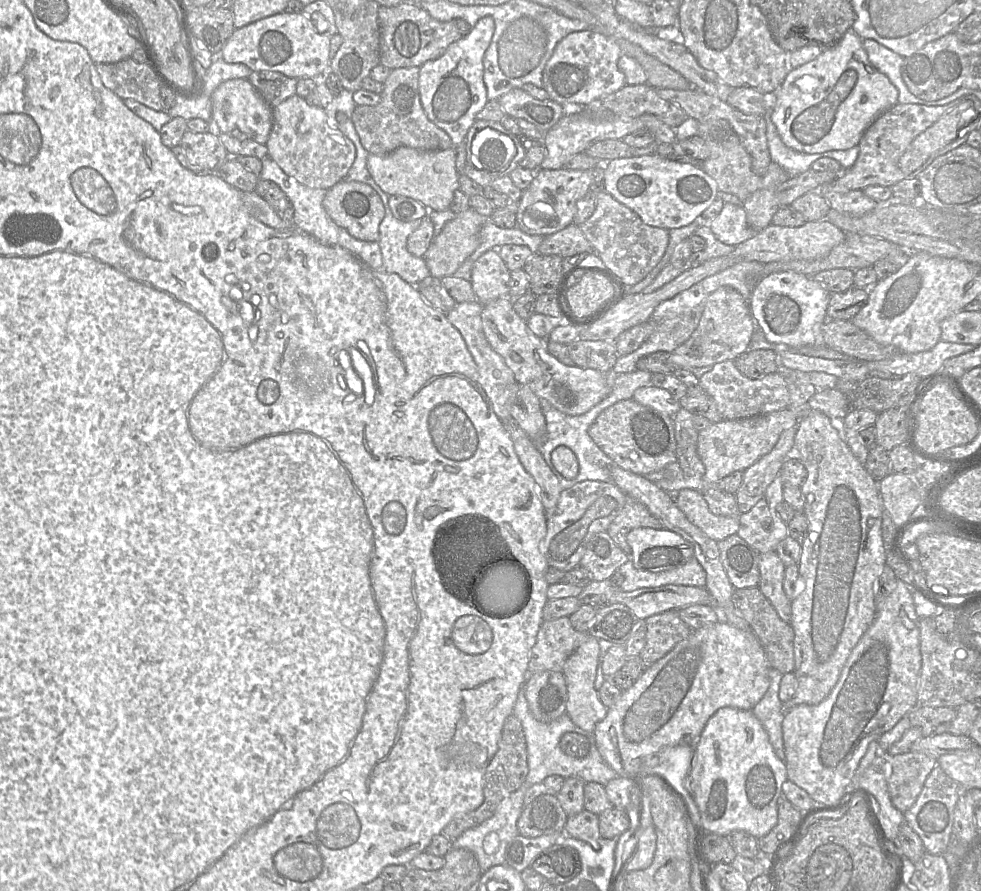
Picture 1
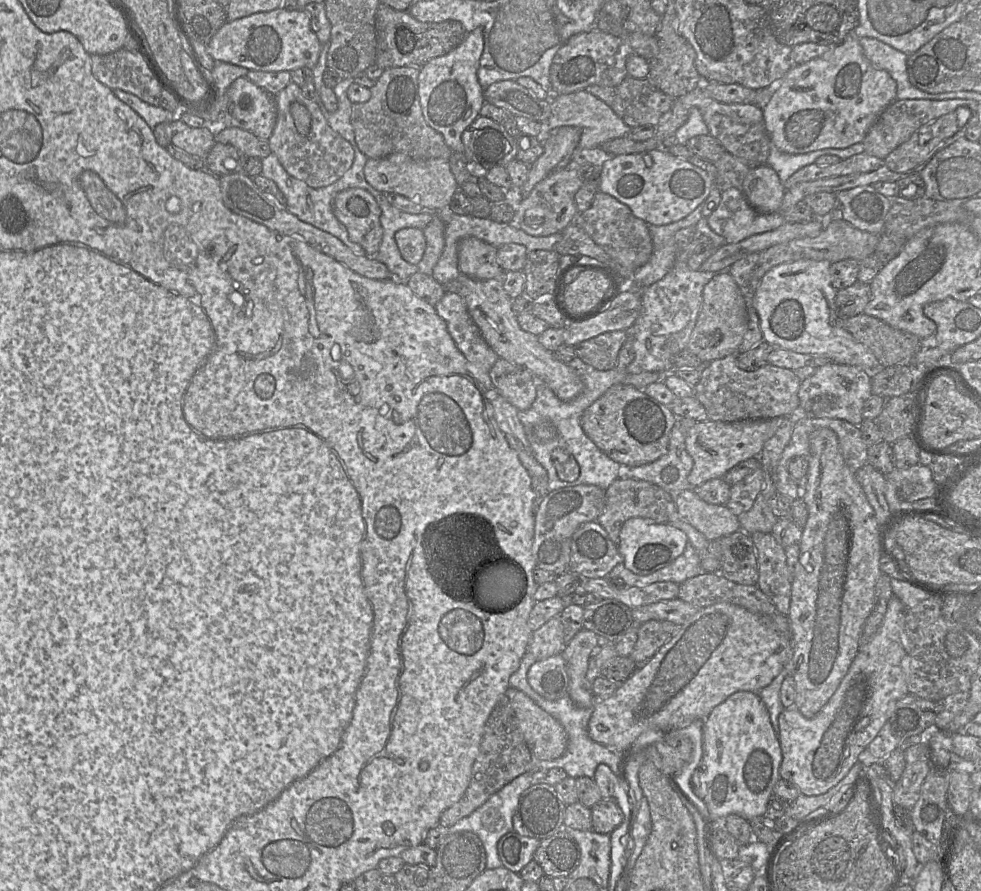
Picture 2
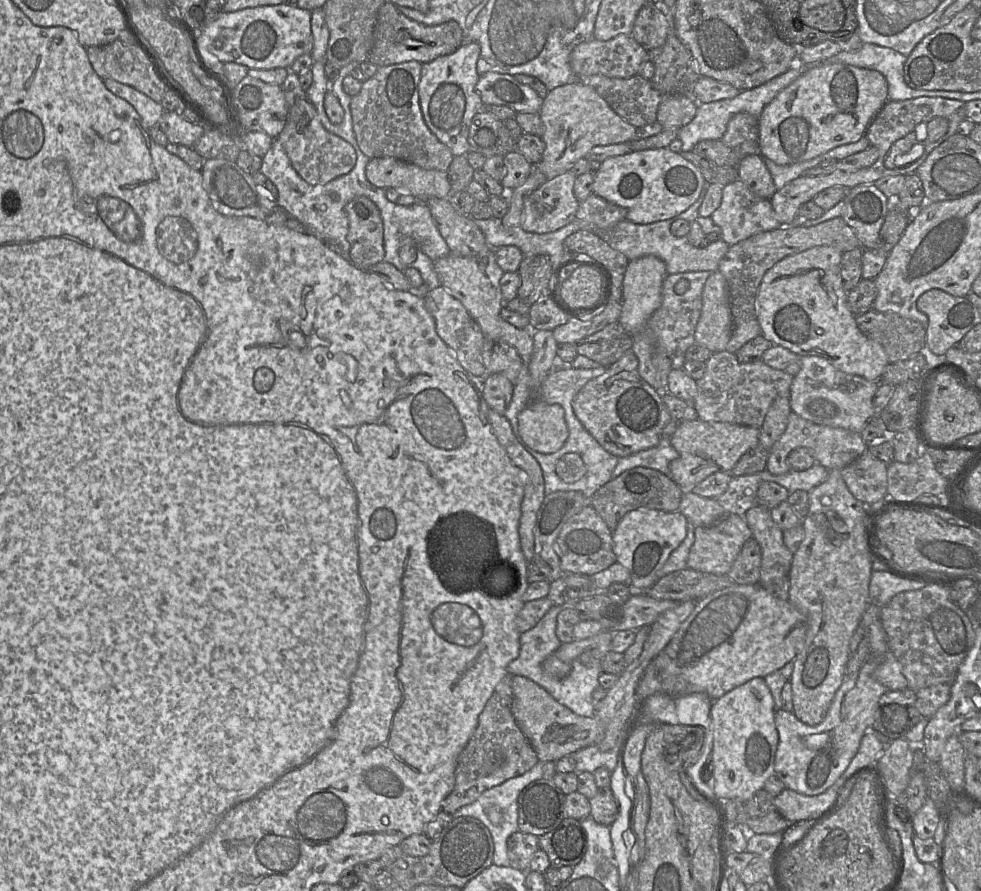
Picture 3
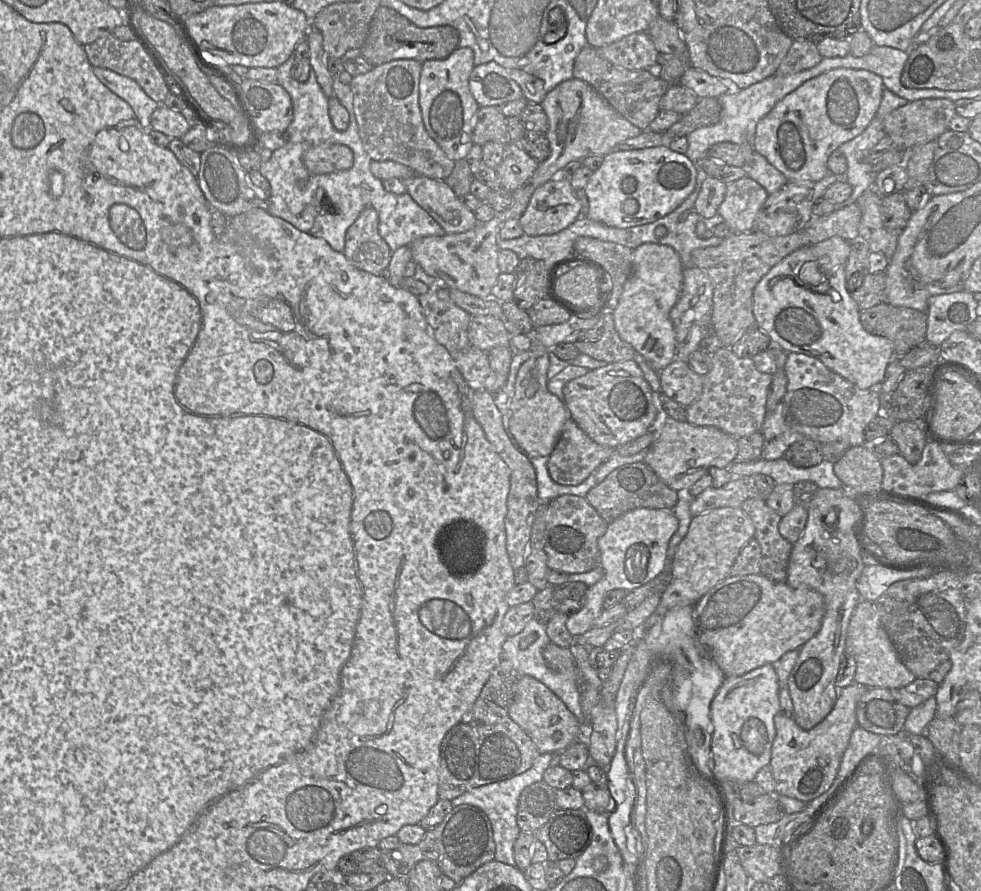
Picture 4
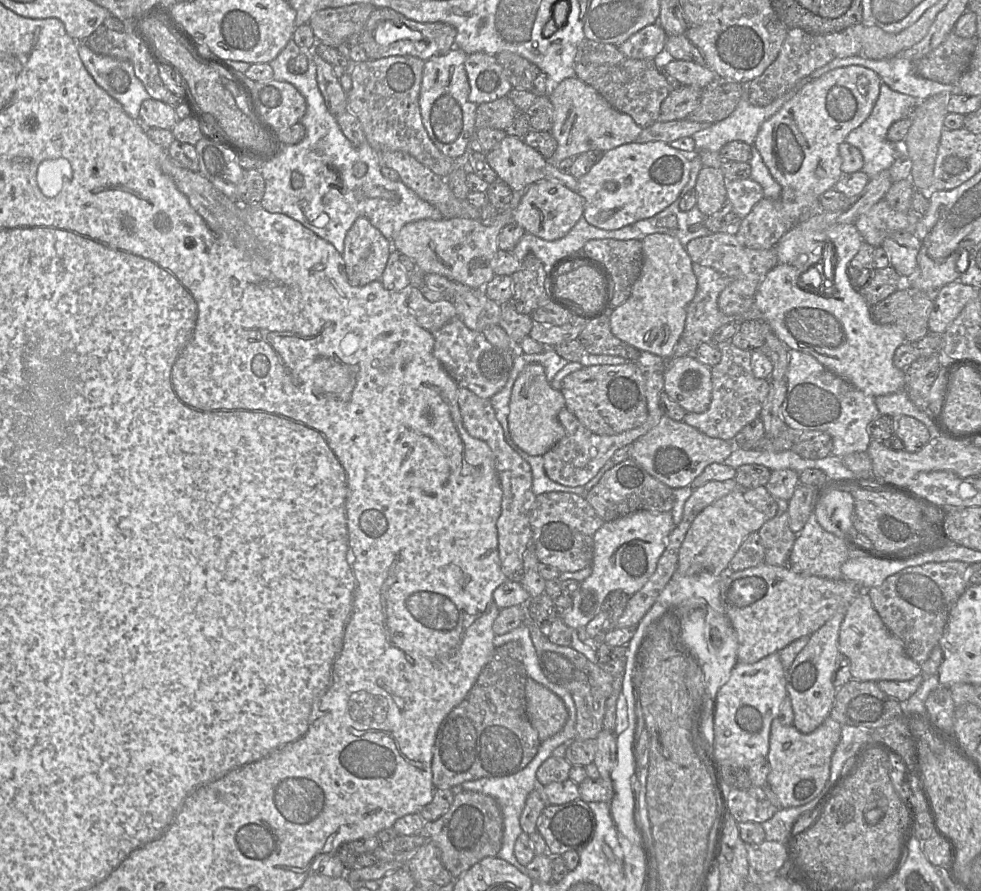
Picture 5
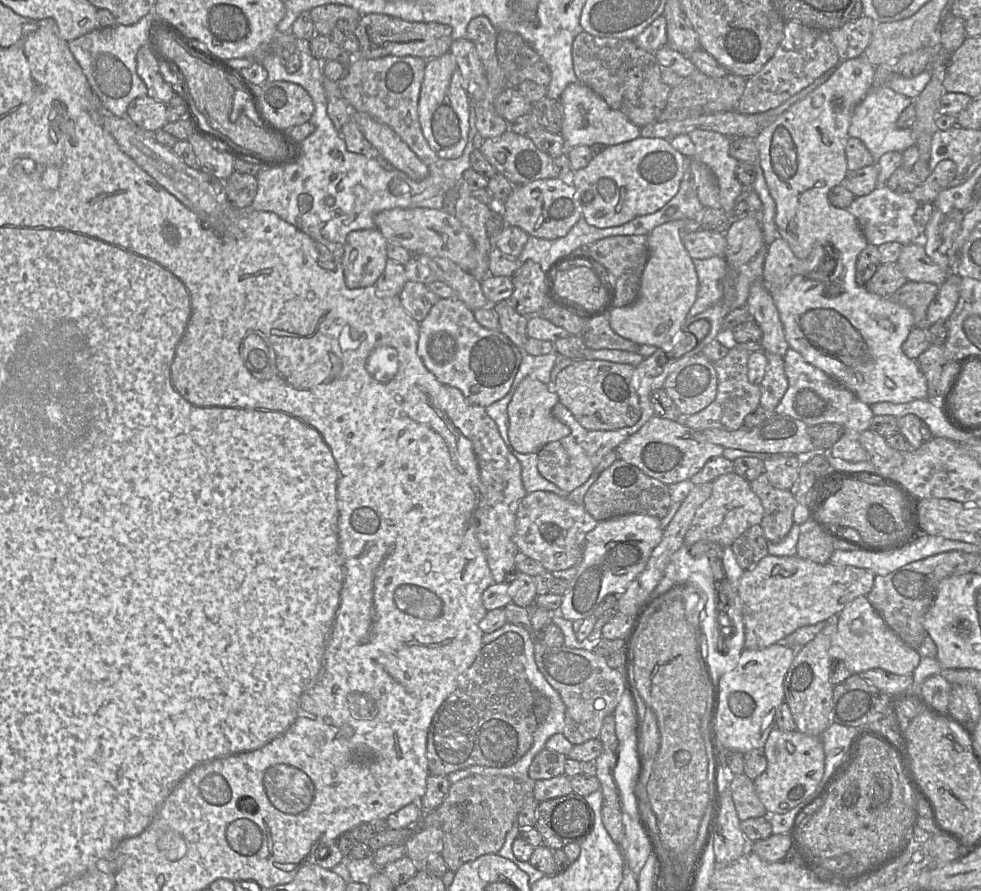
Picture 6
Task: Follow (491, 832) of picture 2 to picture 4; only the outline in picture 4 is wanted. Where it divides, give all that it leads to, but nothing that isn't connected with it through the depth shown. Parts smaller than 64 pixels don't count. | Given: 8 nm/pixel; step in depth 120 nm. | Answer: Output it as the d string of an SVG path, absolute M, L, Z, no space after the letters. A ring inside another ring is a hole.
M554 752L539 754L532 767L524 773L507 780L473 788L451 800L453 807L462 804L469 804L478 807L487 815L493 830L495 860L516 867L514 859L514 845L521 832L517 823L520 794L526 787L536 782L543 781L543 774L547 768L550 767L550 761L553 758L553 754Z

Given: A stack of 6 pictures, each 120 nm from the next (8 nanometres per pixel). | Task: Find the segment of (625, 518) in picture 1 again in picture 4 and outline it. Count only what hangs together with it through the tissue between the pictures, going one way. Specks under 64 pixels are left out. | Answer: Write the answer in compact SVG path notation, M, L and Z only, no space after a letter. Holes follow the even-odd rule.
M635 462L613 470L601 483L594 486L585 498L607 523L611 523L623 514L638 508L673 510L679 494L661 480L646 463Z

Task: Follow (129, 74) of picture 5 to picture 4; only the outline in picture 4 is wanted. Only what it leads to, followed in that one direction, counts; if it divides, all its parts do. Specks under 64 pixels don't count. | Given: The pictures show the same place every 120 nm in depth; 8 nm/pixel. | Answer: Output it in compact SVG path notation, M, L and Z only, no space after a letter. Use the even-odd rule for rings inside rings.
M93 67L93 72L109 90L129 104L144 128L150 128L151 114L159 103L152 100L134 80L126 76L100 67Z

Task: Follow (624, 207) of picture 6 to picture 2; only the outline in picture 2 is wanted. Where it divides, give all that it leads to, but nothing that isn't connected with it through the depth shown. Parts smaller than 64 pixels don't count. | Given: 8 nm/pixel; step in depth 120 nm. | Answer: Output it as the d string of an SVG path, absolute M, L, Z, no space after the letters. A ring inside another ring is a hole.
M659 149L613 156L601 167L598 191L627 205L648 225L668 225L687 217L706 201L714 186L704 170Z

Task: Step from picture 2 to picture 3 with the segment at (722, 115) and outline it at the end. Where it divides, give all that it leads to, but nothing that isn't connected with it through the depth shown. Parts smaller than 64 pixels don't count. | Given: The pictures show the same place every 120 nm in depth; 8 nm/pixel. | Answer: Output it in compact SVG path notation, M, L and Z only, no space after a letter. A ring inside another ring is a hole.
M746 112L735 114L721 140L740 160L749 155L760 155L758 117Z

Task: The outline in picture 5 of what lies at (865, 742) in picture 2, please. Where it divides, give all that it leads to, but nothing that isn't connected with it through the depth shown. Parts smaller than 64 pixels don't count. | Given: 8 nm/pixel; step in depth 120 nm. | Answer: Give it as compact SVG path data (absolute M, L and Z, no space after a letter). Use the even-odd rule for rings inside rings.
M829 715L813 732L803 734L794 725L783 725L778 717L774 718L767 754L770 771L762 786L772 804L781 809L802 806L822 792L830 776L831 758L840 741L841 728Z

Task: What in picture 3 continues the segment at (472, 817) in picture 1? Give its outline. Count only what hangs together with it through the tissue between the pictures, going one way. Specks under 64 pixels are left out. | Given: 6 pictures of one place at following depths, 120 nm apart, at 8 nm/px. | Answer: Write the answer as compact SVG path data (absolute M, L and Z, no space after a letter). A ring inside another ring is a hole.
M507 673L497 684L479 715L472 737L457 758L454 788L441 805L442 810L449 814L453 815L461 807L473 803L484 791L524 774L539 762L535 750L512 714L513 677Z

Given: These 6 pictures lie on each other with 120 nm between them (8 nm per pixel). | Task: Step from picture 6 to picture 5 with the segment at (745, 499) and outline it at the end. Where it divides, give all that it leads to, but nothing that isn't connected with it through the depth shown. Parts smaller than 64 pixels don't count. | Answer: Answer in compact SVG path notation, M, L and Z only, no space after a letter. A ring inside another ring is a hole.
M742 488L732 491L707 506L694 519L680 547L676 571L683 576L701 572L716 576L726 573L746 537L752 532L758 532L765 522L765 514L745 500Z

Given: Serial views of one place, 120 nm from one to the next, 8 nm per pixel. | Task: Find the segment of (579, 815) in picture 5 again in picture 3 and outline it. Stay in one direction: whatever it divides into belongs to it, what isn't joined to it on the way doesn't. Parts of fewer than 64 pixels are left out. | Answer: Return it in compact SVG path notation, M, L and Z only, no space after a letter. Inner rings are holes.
M565 817L550 832L539 837L539 848L545 851L550 867L574 867L587 851L587 833L581 821Z

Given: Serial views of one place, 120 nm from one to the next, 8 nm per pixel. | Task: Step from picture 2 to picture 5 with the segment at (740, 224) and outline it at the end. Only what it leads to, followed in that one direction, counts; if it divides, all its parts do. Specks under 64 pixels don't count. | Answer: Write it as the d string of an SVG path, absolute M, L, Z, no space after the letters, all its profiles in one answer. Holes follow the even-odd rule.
M752 179L734 180L726 183L727 202L732 205L733 211L739 219L746 217L752 208L764 197L763 189Z

